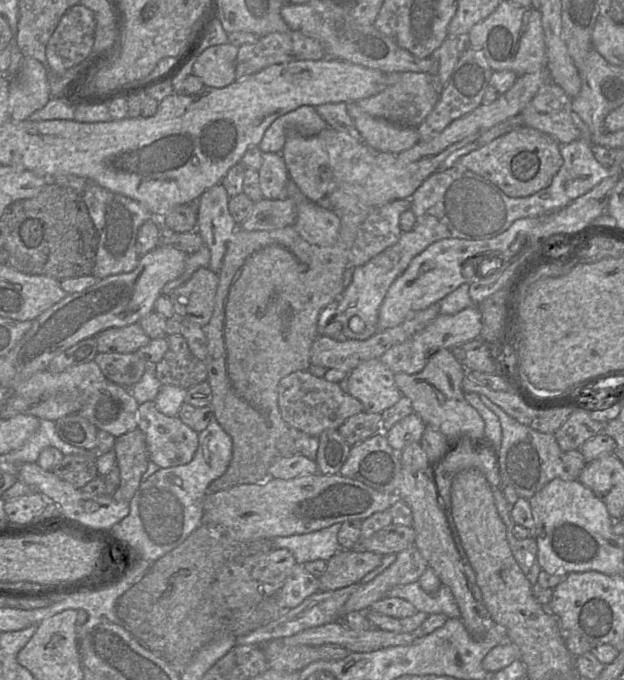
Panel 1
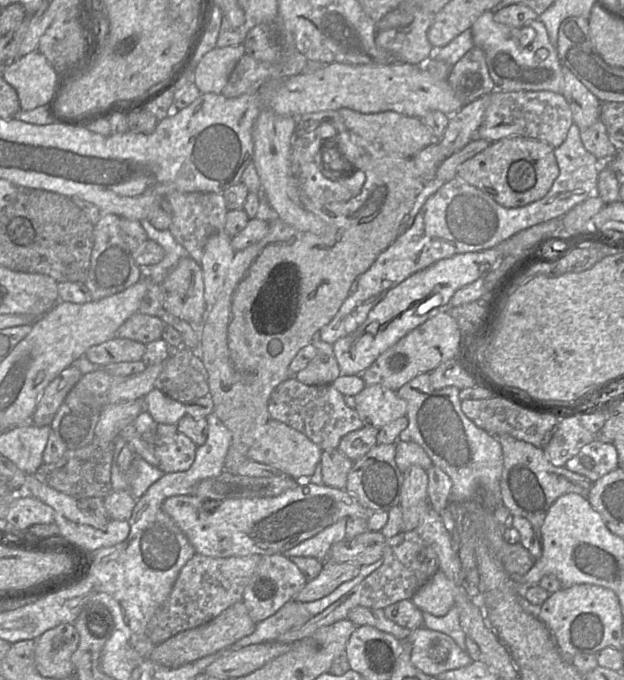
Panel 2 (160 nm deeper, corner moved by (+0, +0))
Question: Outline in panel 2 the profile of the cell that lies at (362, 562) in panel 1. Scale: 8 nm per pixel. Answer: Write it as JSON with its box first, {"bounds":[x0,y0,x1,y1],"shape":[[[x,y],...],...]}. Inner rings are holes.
{"bounds":[293,561,360,603],"shape":[[[325,561],[318,576],[308,581],[293,599],[302,603],[319,600],[330,594],[344,582],[356,577],[360,567],[351,562],[336,563]]]}

